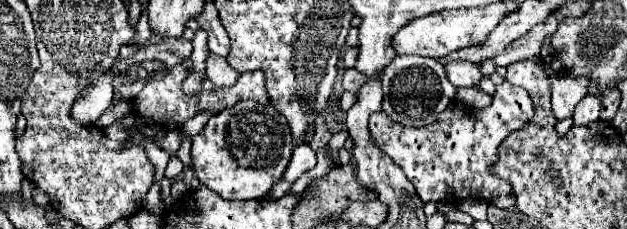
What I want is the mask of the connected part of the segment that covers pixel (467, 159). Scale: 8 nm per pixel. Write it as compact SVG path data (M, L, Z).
M508 82L496 88L494 100L486 108L470 108L460 102L450 104L430 126L410 128L396 124L384 112L370 116L370 132L376 144L404 170L422 202L444 202L458 206L462 200L486 200L498 208L516 206L512 186L490 174L496 148L514 130L520 130L534 116L534 106L524 88Z

